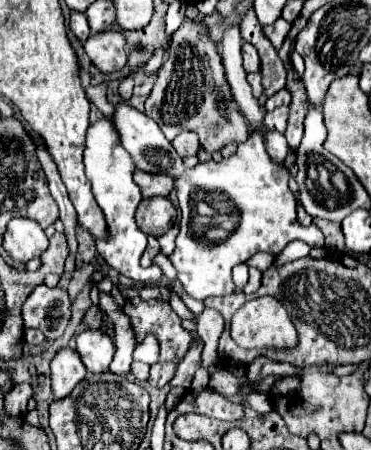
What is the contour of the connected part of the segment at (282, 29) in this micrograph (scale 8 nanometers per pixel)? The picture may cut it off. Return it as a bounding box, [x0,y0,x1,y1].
[264,18,290,50]

